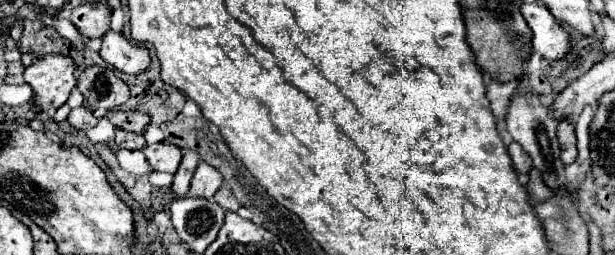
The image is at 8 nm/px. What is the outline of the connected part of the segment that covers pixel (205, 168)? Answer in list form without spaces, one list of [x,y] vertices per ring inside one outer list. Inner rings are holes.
[[[201,162],[193,174],[189,196],[201,196],[201,198],[211,198],[223,184],[223,176],[217,168],[209,166],[207,162]]]

